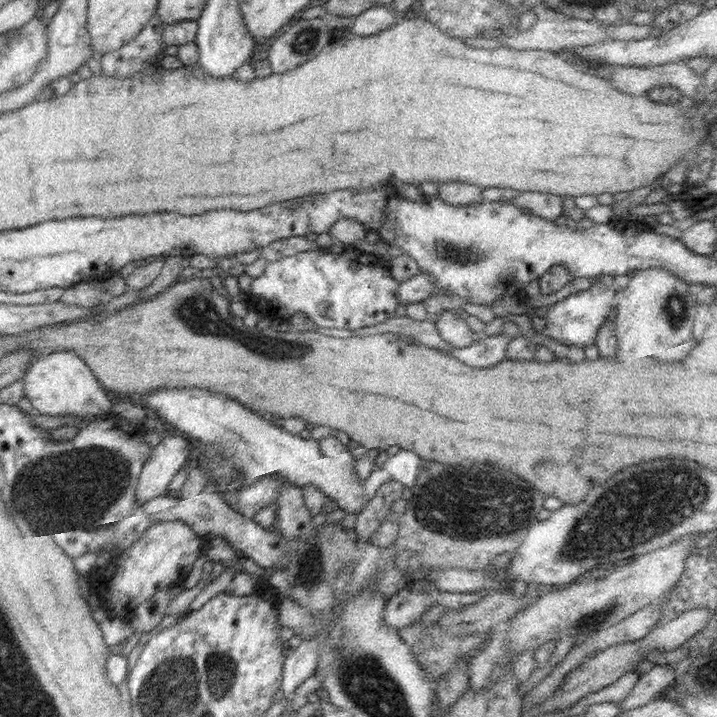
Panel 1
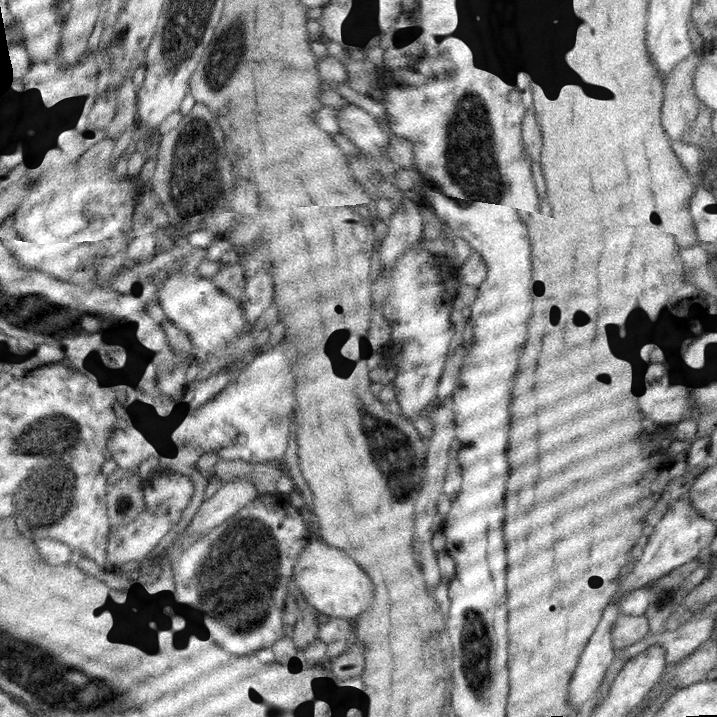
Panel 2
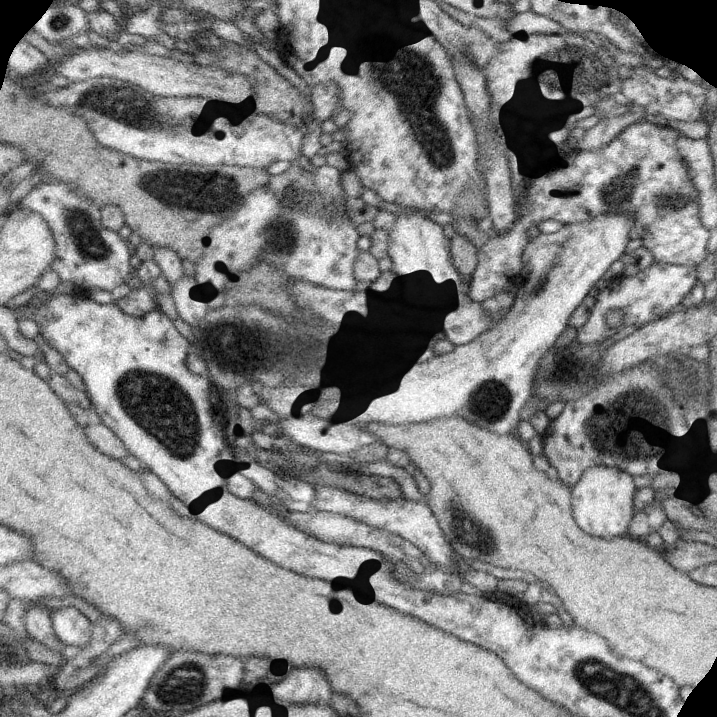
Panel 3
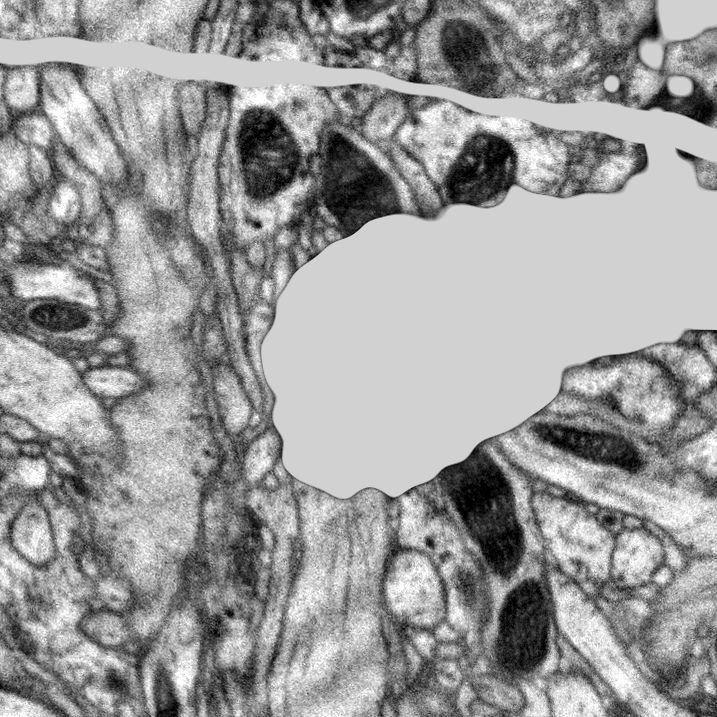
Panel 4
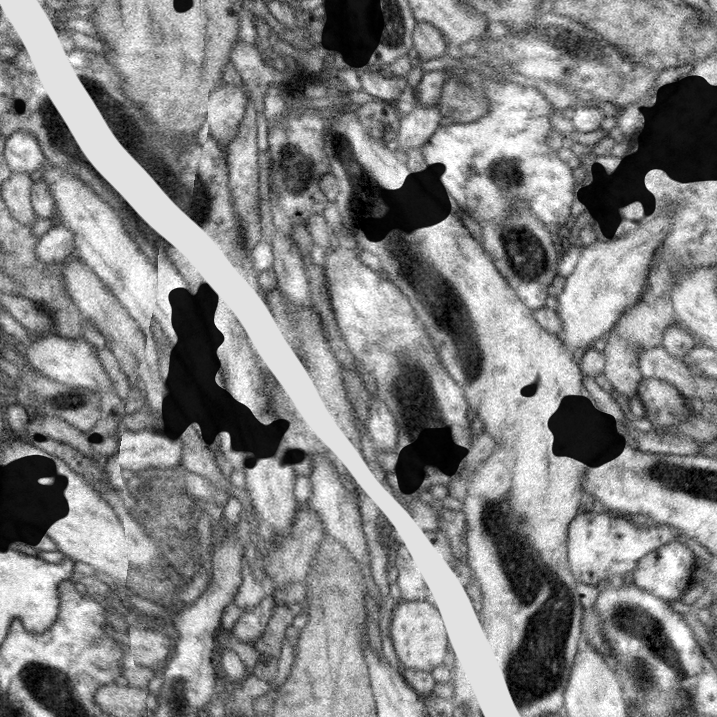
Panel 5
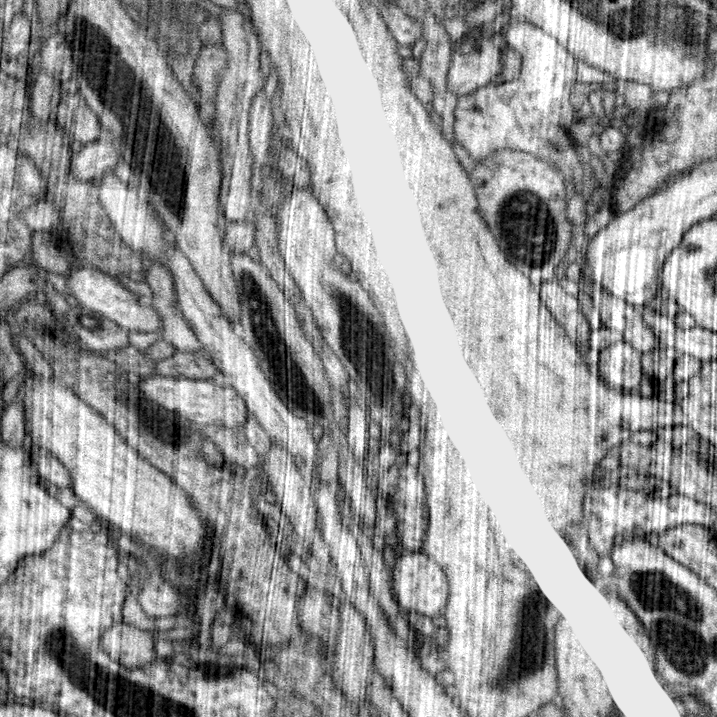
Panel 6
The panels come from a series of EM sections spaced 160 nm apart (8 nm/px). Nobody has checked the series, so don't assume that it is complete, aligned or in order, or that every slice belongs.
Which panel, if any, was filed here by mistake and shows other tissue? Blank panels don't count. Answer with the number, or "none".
none

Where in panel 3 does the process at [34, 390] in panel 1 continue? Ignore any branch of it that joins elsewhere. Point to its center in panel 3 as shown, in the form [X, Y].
[603, 503]

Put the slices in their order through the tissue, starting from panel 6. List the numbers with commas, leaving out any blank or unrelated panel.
6, 5, 4, 3, 2, 1

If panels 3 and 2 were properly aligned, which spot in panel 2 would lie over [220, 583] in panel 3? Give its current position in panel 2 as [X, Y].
[576, 292]

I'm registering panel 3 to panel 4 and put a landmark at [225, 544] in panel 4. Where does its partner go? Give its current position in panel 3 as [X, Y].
[509, 645]

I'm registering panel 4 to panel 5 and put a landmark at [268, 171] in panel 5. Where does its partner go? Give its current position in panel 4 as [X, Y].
[245, 149]

